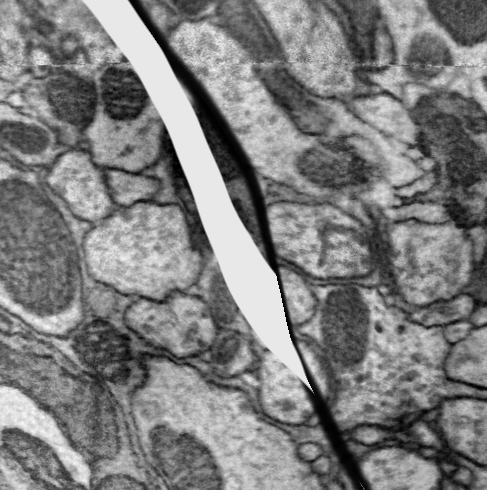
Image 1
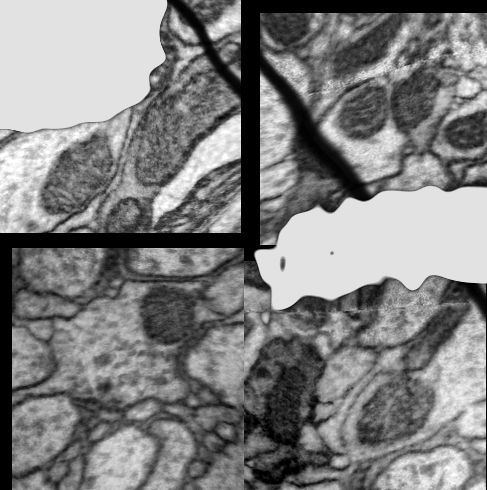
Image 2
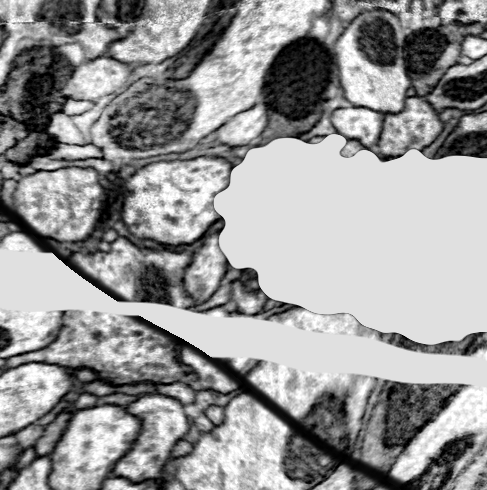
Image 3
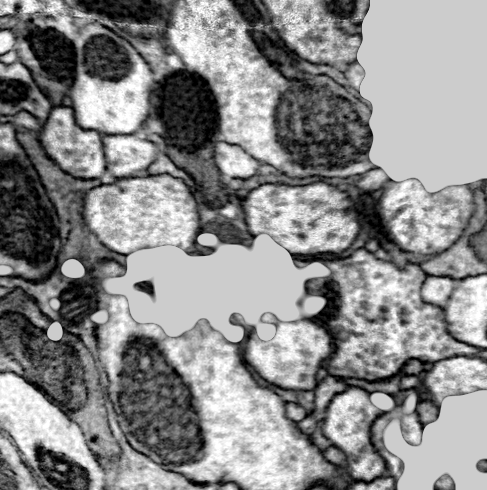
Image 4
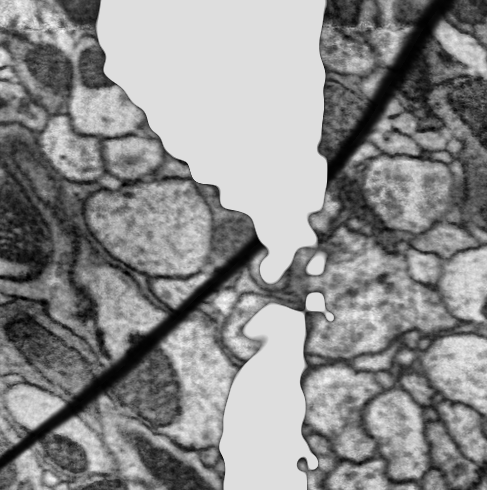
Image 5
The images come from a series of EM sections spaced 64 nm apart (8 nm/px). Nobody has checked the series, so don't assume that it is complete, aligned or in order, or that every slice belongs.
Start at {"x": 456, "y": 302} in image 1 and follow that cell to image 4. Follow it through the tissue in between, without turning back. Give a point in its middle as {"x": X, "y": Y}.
{"x": 461, "y": 260}

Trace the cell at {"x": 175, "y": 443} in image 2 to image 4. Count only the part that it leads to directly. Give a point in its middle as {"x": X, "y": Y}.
{"x": 349, "y": 421}

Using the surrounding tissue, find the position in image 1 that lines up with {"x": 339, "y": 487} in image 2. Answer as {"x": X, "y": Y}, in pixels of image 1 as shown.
{"x": 399, "y": 228}

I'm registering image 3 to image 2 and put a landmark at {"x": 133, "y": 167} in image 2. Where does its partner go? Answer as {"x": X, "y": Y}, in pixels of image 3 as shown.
{"x": 371, "y": 441}

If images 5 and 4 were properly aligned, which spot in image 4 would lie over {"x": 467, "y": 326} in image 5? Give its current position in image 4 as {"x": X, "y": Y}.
{"x": 472, "y": 351}

